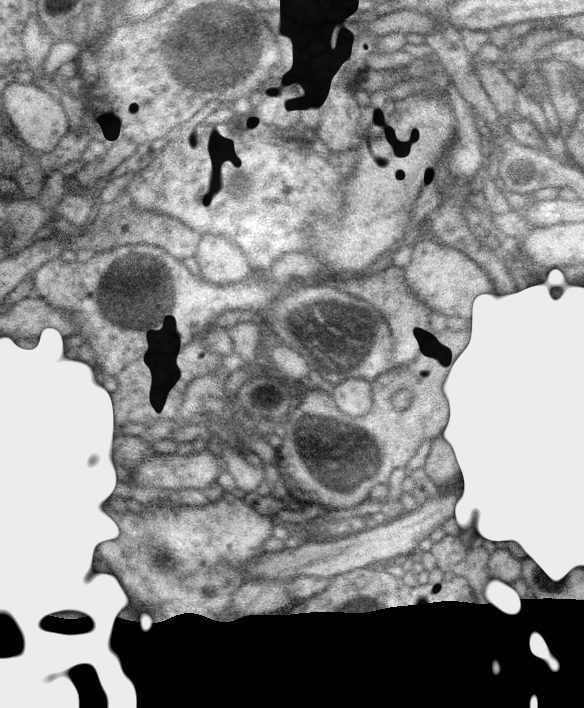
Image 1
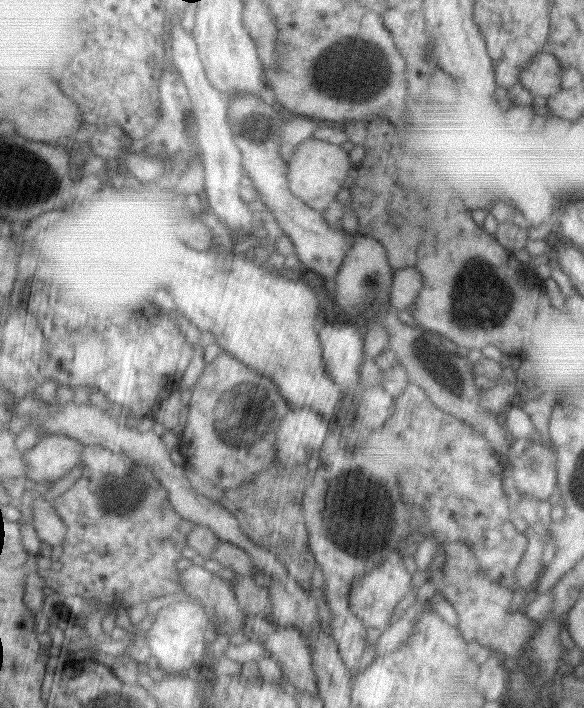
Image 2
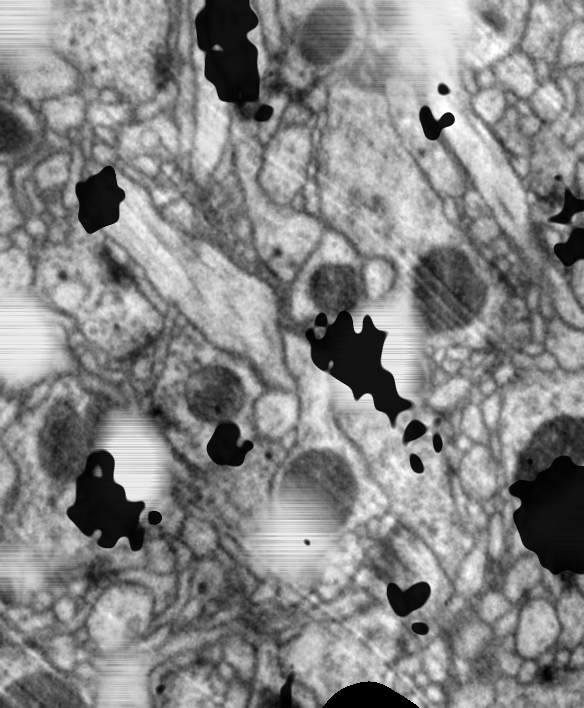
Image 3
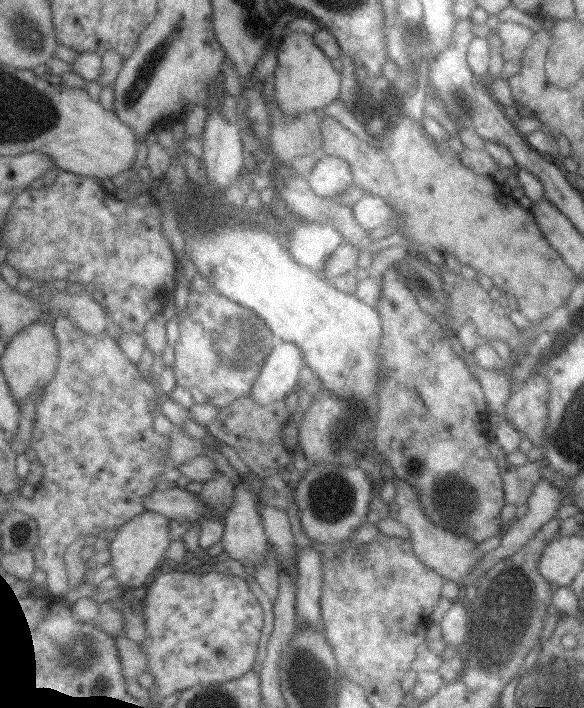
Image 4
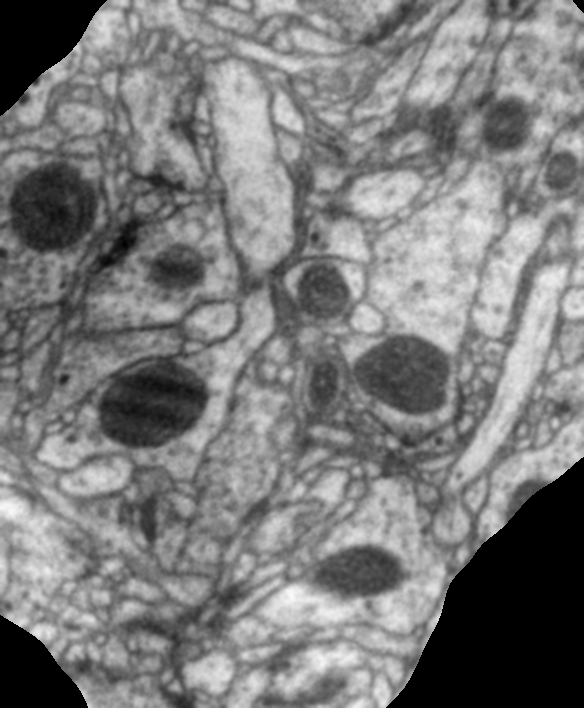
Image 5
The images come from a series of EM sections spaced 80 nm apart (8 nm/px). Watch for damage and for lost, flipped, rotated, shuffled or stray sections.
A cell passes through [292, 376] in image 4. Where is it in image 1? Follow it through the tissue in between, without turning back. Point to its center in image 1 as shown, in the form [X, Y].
[220, 263]

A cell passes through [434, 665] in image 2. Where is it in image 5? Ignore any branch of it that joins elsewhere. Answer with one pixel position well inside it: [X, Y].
[46, 546]

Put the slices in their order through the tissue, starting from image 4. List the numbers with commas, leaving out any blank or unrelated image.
4, 2, 3, 5, 1

